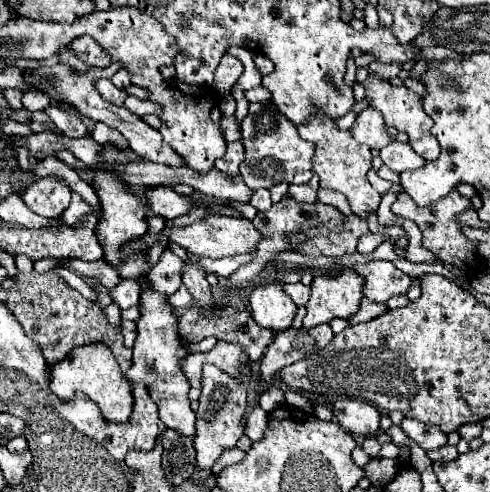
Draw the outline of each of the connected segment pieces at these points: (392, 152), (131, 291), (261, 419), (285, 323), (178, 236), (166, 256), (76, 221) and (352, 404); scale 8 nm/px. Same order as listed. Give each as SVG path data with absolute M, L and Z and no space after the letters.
M391 142L379 152L379 156L383 164L389 166L393 172L413 170L425 164L425 160L409 146L409 142Z
M121 280L115 288L111 288L111 300L119 308L137 306L137 284L133 284L133 280Z
M255 406L249 410L245 418L245 436L249 436L253 442L261 440L267 424L267 412L261 406Z
M271 282L257 286L249 298L253 320L269 330L287 330L295 318L297 306L285 294L283 284Z
M209 216L207 220L199 220L199 222L191 224L191 226L173 230L165 240L167 242L177 242L187 252L197 254L201 258L225 258L225 256L237 256L237 254L257 252L257 244L261 242L261 232L247 218Z
M163 250L159 262L153 266L153 288L171 296L181 286L181 264L183 260L171 250Z
M73 192L71 204L69 204L69 208L61 214L61 218L63 218L63 222L65 222L67 226L79 226L79 224L83 224L83 218L89 216L89 214L93 214L93 206L87 204L77 192Z
M337 400L333 404L333 414L335 420L341 424L351 434L377 434L379 432L379 410L369 404L369 402L359 402L359 400Z

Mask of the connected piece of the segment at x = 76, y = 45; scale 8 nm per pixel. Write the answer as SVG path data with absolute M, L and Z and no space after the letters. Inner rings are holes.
M91 36L75 38L71 42L71 48L77 52L77 56L81 56L81 60L85 60L87 64L93 64L97 68L107 68L111 62L111 56Z

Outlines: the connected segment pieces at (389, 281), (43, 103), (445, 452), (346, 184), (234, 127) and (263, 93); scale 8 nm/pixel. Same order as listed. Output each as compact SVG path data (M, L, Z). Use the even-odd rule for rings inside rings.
M371 260L355 266L365 276L365 296L375 302L387 302L393 296L405 296L413 278L397 270L389 260Z
M29 90L29 92L25 92L23 94L23 106L27 108L27 110L45 110L49 104L51 104L51 100L47 100L49 96L45 94L45 92L33 92L33 90Z
M441 446L437 450L429 450L427 456L431 460L455 460L459 456L459 452L457 452L455 446Z
M317 108L317 112L311 112L315 116L311 116L305 124L297 126L299 128L299 134L303 140L309 140L309 142L315 142L317 146L317 152L315 152L315 174L319 176L319 186L321 188L331 188L331 190L337 190L341 194L347 196L349 204L351 204L351 210L365 218L367 212L375 212L377 206L379 206L379 192L369 184L367 180L367 172L371 168L371 150L369 146L365 144L359 144L355 138L353 138L353 132L351 130L339 130L335 120L331 120L329 116L321 114L321 110Z
M223 116L221 118L221 132L223 132L223 138L225 140L239 140L241 134L239 134L239 124L235 122L235 116Z
M257 86L257 88L251 88L245 92L245 98L249 102L269 102L269 90L265 90L263 86Z

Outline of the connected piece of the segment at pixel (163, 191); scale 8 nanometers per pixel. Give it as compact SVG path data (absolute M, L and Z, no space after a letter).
M157 186L155 190L149 190L147 202L149 202L149 208L155 214L163 216L165 220L171 220L175 216L187 214L193 210L193 202L189 198L173 192L169 186Z

